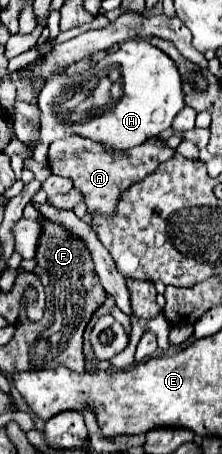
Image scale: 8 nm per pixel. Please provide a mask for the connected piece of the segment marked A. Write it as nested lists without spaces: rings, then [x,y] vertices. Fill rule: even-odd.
[[[70,136],[64,140],[56,140],[50,144],[48,150],[48,164],[52,174],[70,178],[74,182],[74,188],[78,188],[84,196],[84,204],[88,206],[88,212],[112,212],[116,208],[116,196],[124,192],[124,188],[130,188],[132,184],[144,180],[148,174],[156,170],[158,164],[172,158],[174,150],[164,146],[158,138],[148,140],[148,144],[142,144],[140,148],[132,148],[132,152],[112,152],[100,148],[100,144],[92,144],[92,140],[84,140],[80,136]]]

